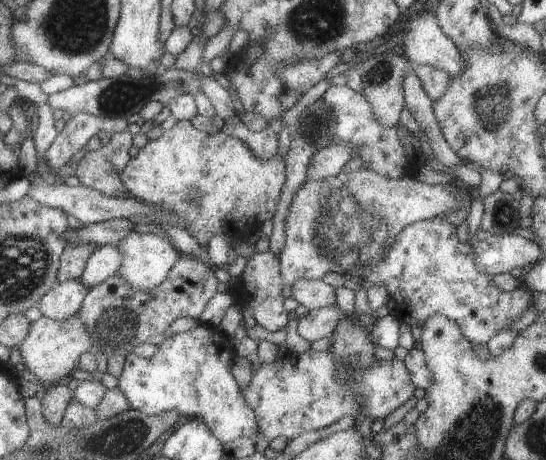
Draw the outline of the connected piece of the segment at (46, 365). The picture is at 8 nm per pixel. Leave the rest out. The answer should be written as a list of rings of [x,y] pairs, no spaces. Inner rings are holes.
[[[75,313],[60,320],[40,316],[29,324],[27,335],[19,346],[23,365],[33,373],[37,382],[48,386],[57,383],[61,377],[70,375],[76,369],[78,359],[91,351],[93,344],[86,330],[86,324]]]

